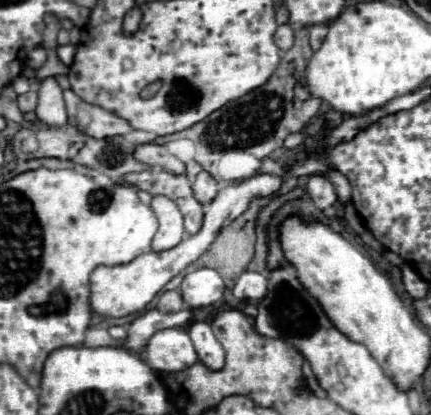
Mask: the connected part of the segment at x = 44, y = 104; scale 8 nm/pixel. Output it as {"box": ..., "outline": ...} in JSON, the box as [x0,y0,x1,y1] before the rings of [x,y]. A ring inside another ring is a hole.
{"box":[35,78,67,126],"outline":[[[45,78],[39,88],[39,104],[35,108],[37,118],[49,126],[63,126],[67,122],[67,108],[63,100],[63,88],[55,78]]]}

